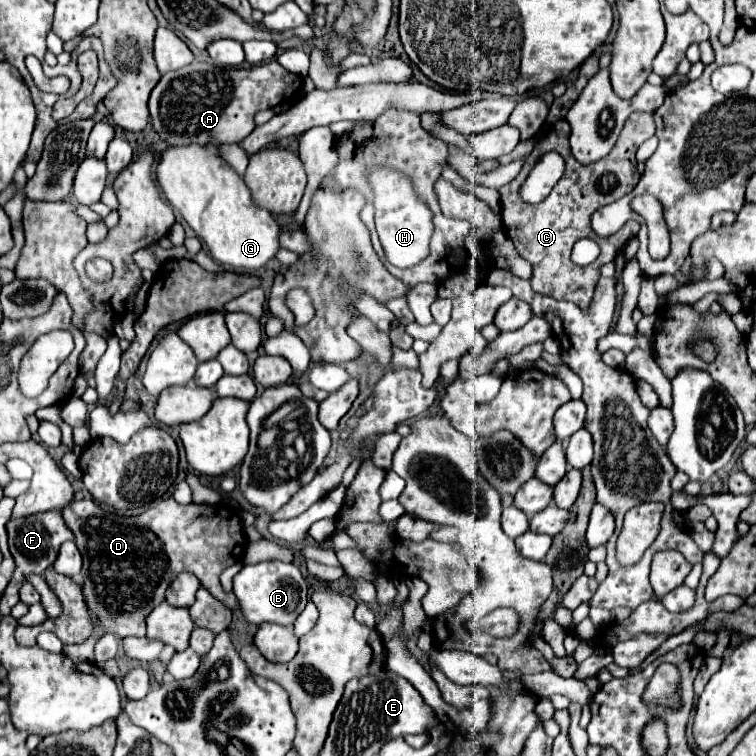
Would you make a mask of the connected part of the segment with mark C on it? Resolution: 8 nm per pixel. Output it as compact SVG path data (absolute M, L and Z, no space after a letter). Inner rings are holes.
M632 113L624 129L608 153L608 157L592 163L592 165L580 165L570 151L568 137L570 137L570 125L566 119L556 121L554 125L548 127L546 135L538 141L534 151L530 155L546 155L550 151L556 151L564 157L566 161L566 171L562 179L554 185L550 195L536 205L530 205L522 201L520 197L520 187L522 187L522 171L506 185L500 187L500 197L502 197L502 225L506 235L512 239L514 247L518 253L532 265L532 279L530 285L536 293L562 299L562 301L572 301L580 309L588 309L592 303L592 293L600 277L600 267L604 263L610 263L616 259L616 255L624 249L630 237L634 237L640 229L638 223L626 223L618 233L612 237L596 237L590 227L590 217L596 209L616 201L618 197L626 195L632 191L638 183L638 169L636 169L636 149L654 135L654 117L652 113ZM584 237L594 237L594 241L600 245L600 257L588 265L588 267L578 267L570 261L570 251L578 239Z

